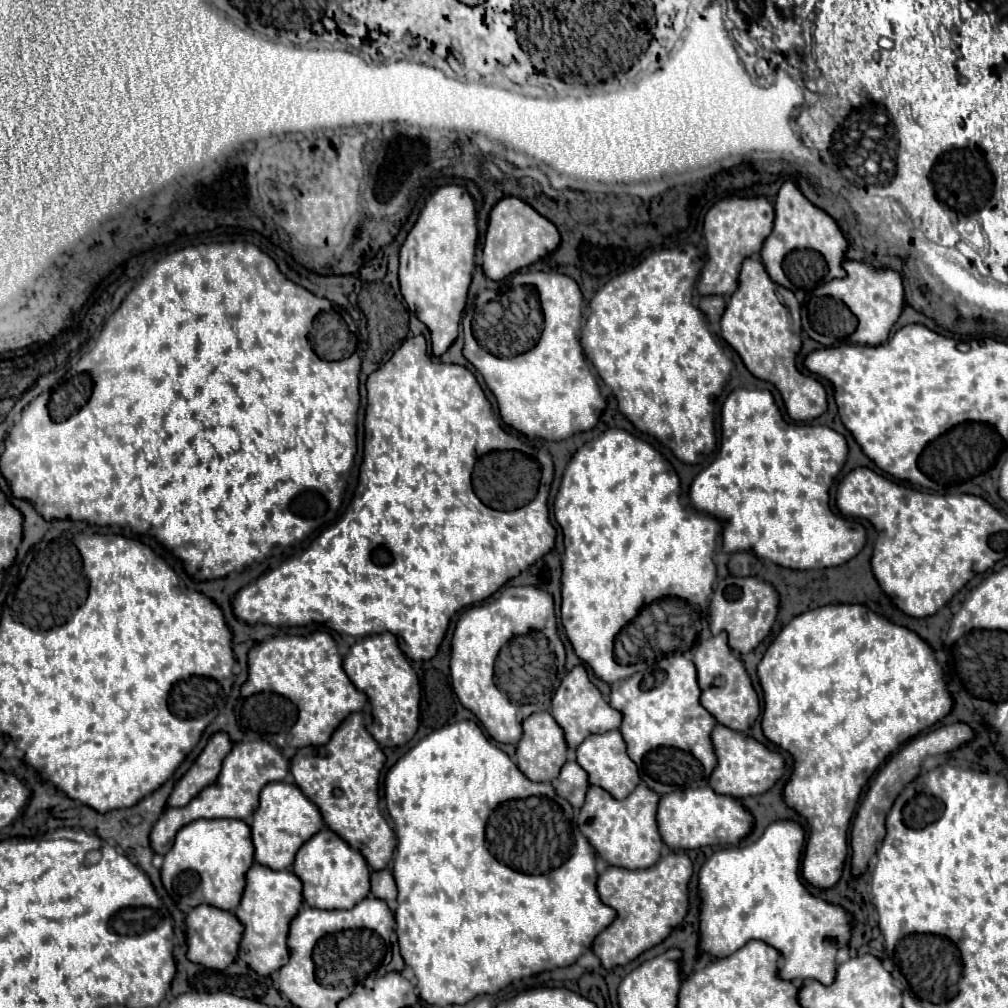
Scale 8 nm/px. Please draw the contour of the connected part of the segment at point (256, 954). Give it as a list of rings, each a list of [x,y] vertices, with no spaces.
[[[253,864],[245,874],[245,890],[241,896],[241,902],[237,910],[233,912],[239,922],[243,924],[245,932],[239,944],[239,958],[247,962],[247,966],[257,972],[259,976],[271,976],[289,960],[287,950],[287,932],[289,922],[297,914],[301,906],[301,880],[291,874],[291,870],[273,872],[271,868],[265,868],[261,864]]]

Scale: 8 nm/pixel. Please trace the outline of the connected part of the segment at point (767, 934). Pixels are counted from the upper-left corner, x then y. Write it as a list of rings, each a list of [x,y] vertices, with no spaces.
[[[773,822],[773,824],[765,830],[765,834],[763,834],[757,842],[753,842],[751,846],[745,846],[745,848],[723,848],[723,850],[715,852],[715,854],[701,866],[701,870],[699,870],[699,900],[701,900],[701,904],[699,904],[699,934],[701,934],[701,938],[699,938],[699,952],[709,954],[709,956],[715,956],[715,958],[727,958],[729,954],[733,954],[735,950],[739,950],[739,948],[741,948],[743,944],[747,944],[749,940],[761,940],[761,942],[773,946],[773,948],[781,954],[781,964],[779,964],[779,972],[777,972],[779,978],[789,980],[789,982],[811,978],[811,980],[819,980],[819,982],[825,984],[825,986],[829,986],[829,984],[833,982],[833,978],[835,978],[835,954],[837,954],[839,948],[845,948],[845,944],[849,942],[851,922],[849,922],[849,916],[847,916],[847,912],[845,912],[843,908],[831,906],[831,904],[823,902],[821,898],[815,898],[815,896],[807,890],[807,886],[801,884],[799,874],[797,874],[797,872],[799,872],[801,848],[803,848],[803,828],[801,828],[799,824],[795,824],[795,822]]]

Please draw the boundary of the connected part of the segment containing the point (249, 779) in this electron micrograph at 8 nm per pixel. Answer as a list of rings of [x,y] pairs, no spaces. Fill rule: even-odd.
[[[263,740],[255,742],[239,742],[233,746],[233,750],[225,756],[221,774],[213,784],[203,788],[187,806],[183,808],[167,808],[159,822],[155,822],[151,830],[151,850],[159,856],[165,856],[175,840],[175,834],[185,824],[199,820],[199,818],[235,818],[235,820],[247,820],[259,802],[259,792],[269,782],[279,782],[287,778],[289,774],[289,762],[283,758],[283,754],[273,748],[271,744]]]

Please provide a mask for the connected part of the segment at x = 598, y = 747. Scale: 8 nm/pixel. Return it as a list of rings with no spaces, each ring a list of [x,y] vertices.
[[[611,730],[605,734],[585,738],[583,744],[577,748],[575,758],[577,758],[577,764],[587,772],[589,784],[601,786],[617,800],[627,798],[635,790],[635,786],[641,782],[639,774],[637,774],[637,766],[631,762],[631,758],[625,752],[625,742],[623,742],[619,730]]]

